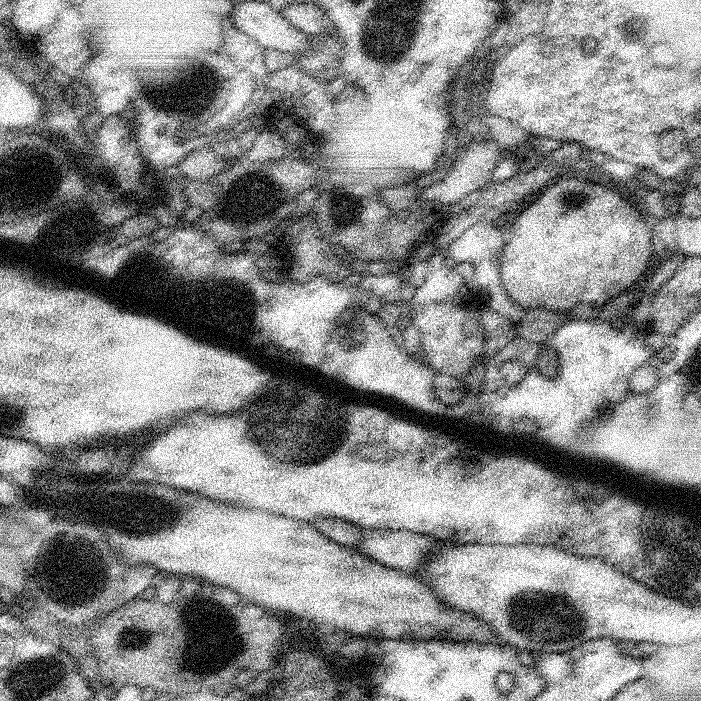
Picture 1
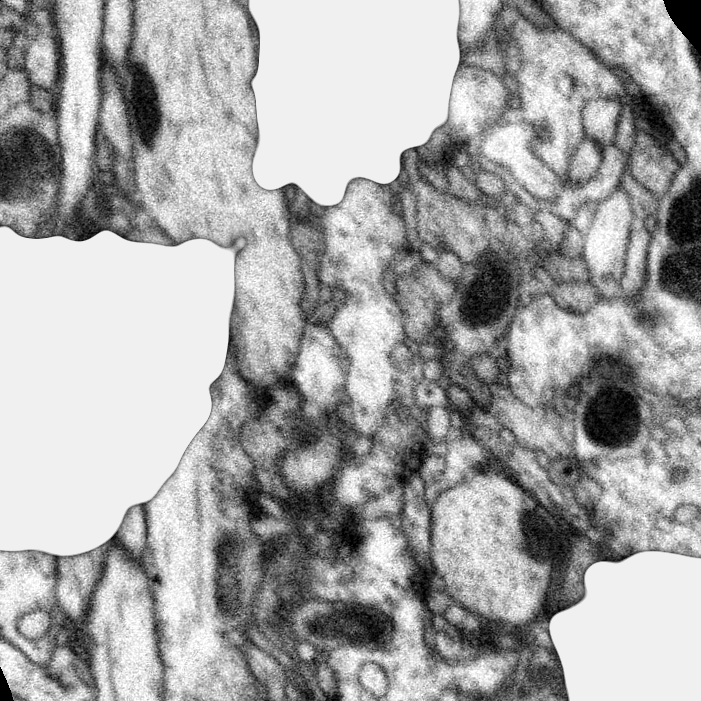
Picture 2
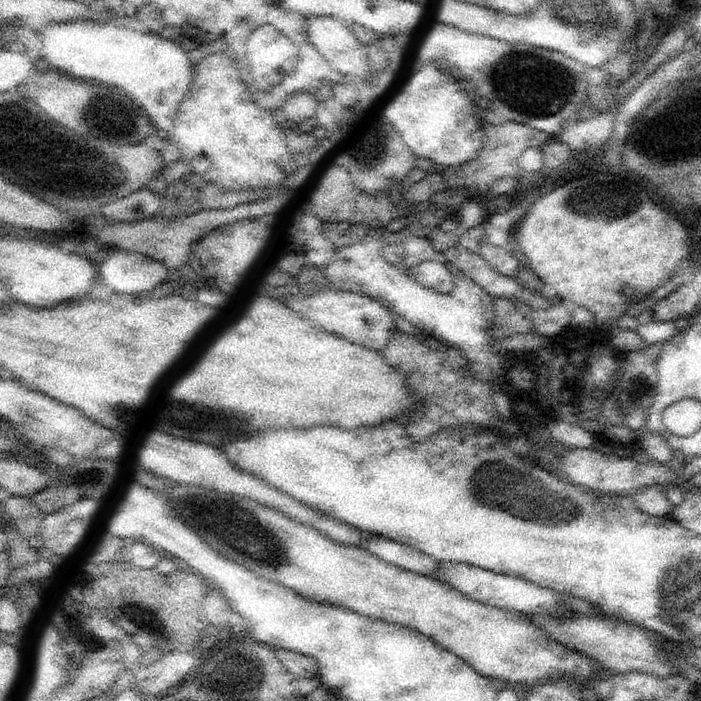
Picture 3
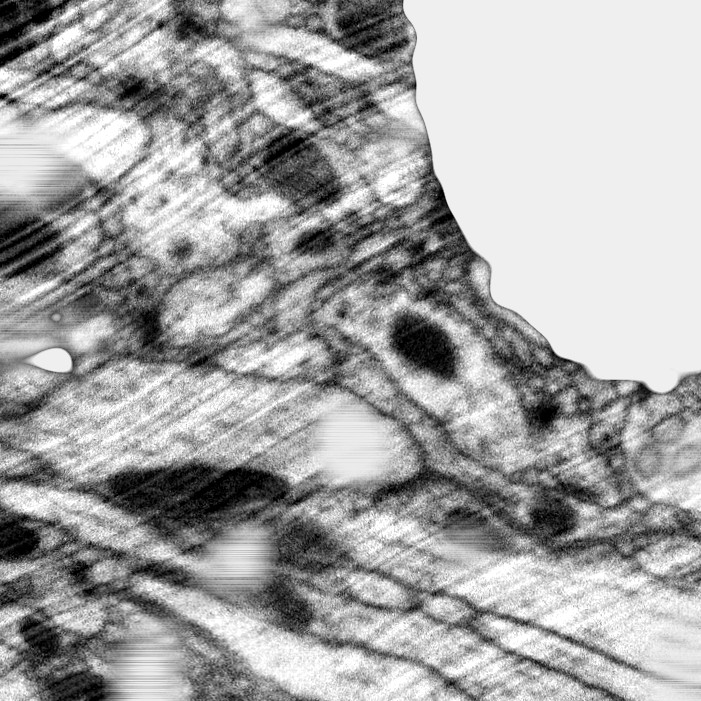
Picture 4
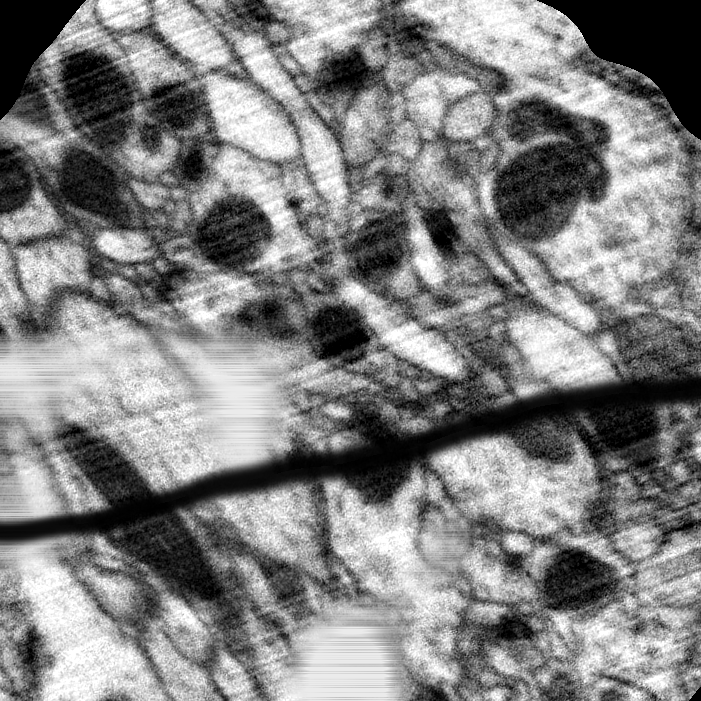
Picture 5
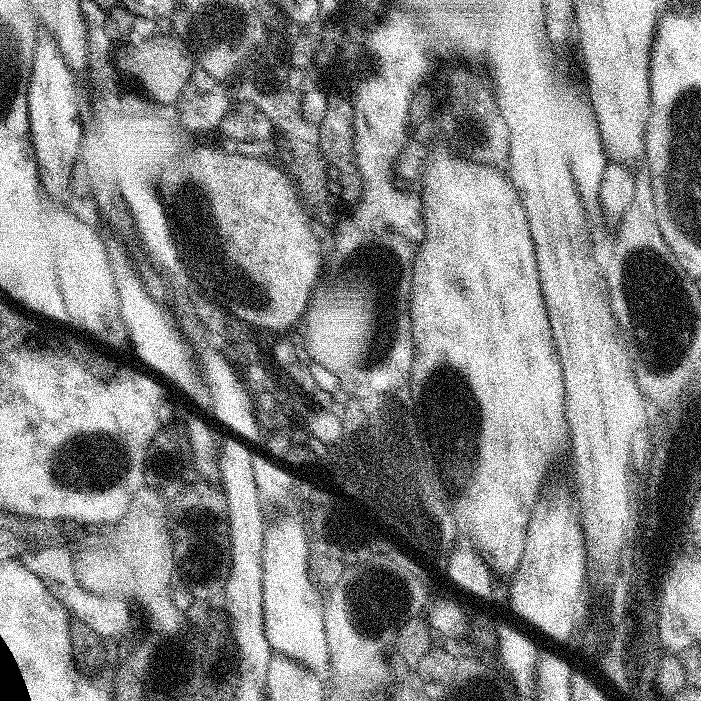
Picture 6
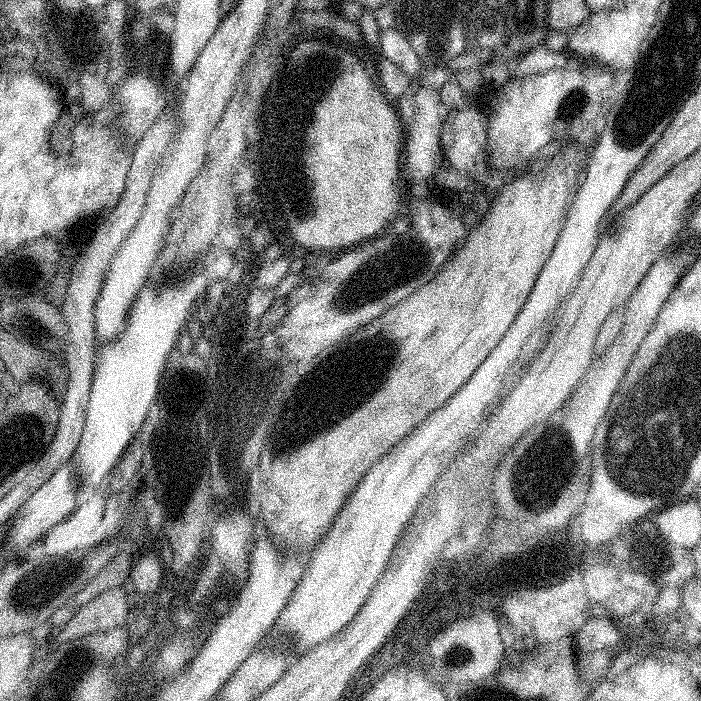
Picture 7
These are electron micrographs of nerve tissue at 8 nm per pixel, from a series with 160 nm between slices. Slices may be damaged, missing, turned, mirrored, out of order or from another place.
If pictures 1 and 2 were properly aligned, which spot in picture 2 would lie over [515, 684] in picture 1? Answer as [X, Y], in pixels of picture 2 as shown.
[36, 627]

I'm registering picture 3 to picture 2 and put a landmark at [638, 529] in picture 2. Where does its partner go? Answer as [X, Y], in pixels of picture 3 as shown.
[655, 105]

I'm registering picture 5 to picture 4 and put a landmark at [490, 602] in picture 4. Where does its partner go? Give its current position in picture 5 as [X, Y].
[261, 691]

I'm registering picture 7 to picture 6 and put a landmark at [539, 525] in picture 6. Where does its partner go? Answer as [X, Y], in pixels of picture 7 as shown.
[318, 554]

